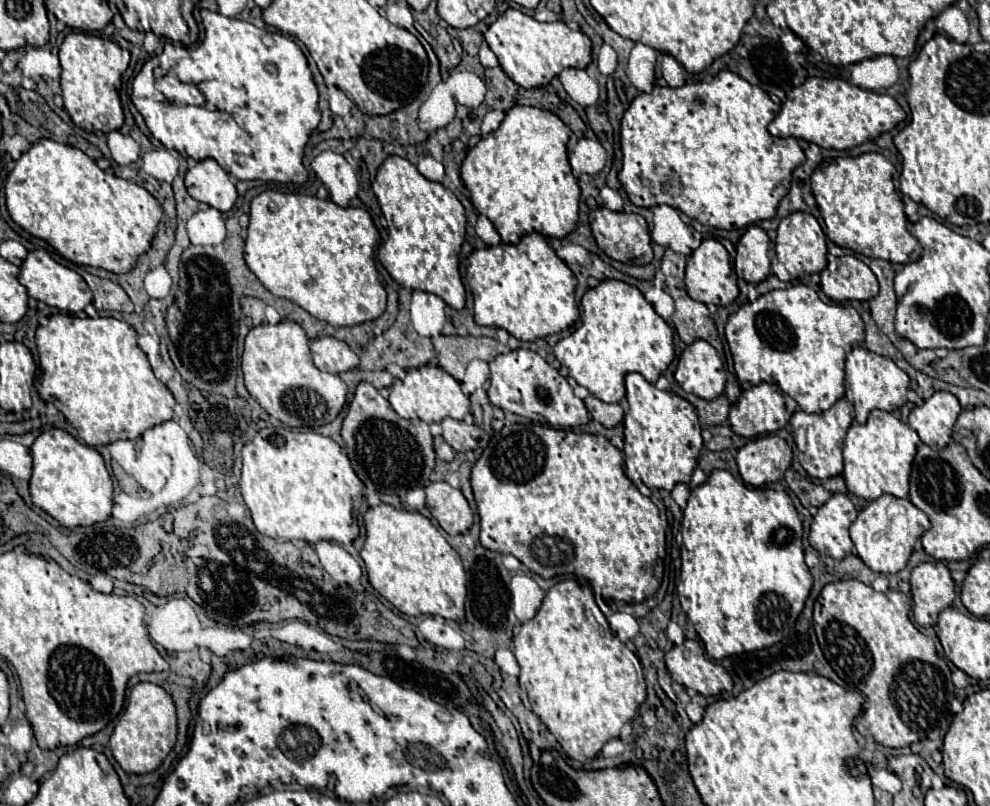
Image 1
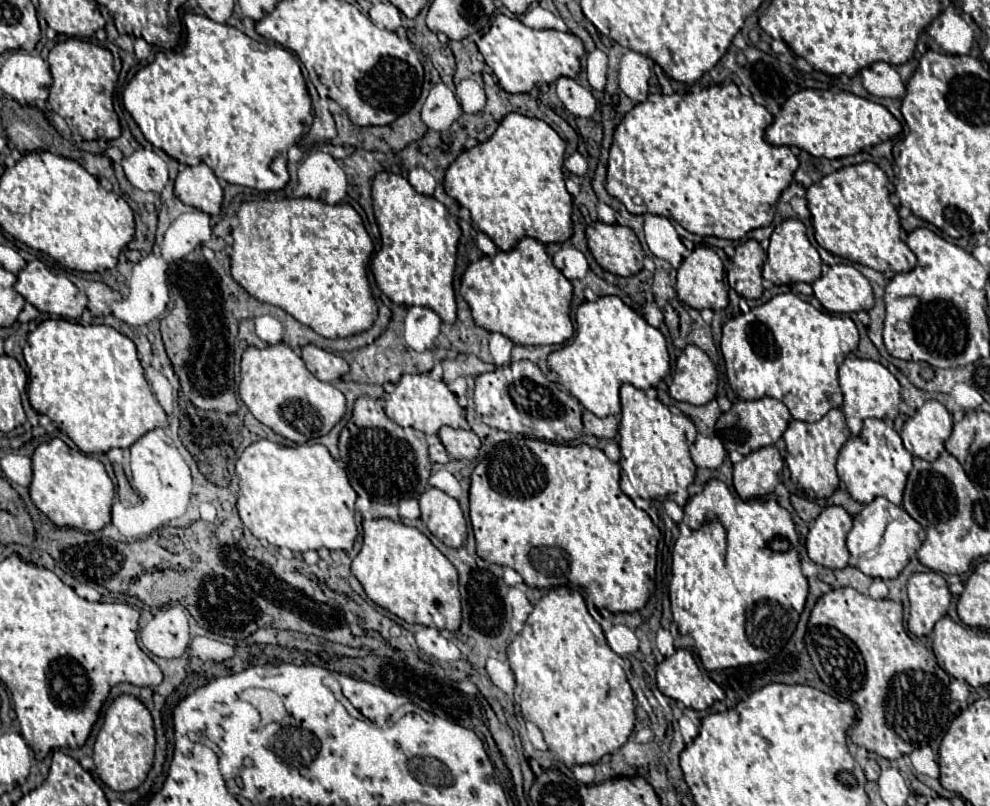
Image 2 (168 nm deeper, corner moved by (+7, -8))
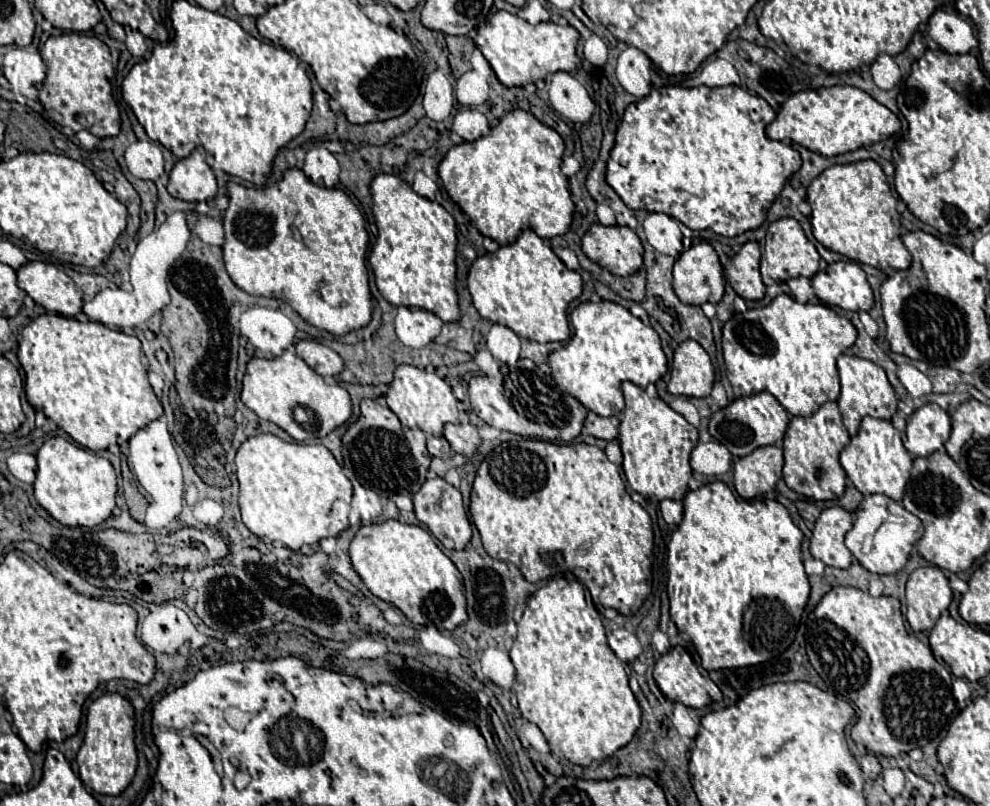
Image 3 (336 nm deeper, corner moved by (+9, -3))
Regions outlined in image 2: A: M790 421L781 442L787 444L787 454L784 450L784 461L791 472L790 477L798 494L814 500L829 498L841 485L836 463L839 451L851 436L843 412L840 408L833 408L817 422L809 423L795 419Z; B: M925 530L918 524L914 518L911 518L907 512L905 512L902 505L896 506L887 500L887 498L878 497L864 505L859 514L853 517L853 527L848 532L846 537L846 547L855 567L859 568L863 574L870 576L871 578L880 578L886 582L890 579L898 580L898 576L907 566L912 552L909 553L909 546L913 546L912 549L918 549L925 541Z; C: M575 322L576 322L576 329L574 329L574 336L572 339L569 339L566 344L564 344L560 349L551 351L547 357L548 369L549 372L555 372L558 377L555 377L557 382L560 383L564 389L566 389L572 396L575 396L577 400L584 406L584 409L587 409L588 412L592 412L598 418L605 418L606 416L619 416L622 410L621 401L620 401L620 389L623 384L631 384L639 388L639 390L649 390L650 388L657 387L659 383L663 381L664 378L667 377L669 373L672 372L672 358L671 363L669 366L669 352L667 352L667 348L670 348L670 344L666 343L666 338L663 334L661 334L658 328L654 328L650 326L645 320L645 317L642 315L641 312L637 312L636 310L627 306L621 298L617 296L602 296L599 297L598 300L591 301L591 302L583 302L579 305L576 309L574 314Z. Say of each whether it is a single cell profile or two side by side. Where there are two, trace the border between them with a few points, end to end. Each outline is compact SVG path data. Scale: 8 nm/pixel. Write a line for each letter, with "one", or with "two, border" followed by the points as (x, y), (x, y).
A: one
B: one
C: one

